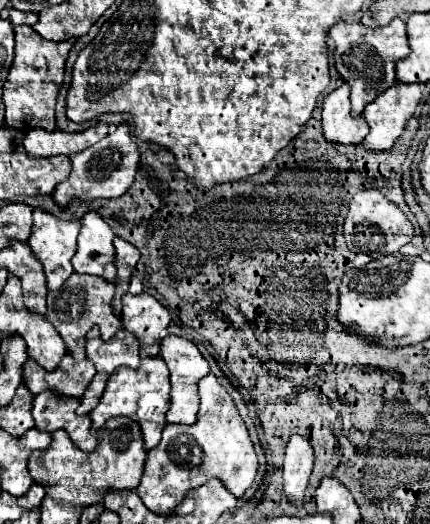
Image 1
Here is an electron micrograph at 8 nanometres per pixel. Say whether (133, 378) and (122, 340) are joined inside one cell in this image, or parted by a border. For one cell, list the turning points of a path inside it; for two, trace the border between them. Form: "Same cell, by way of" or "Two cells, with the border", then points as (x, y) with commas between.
Two cells, with the border (90, 414), (99, 404), (105, 392), (105, 387), (109, 382), (109, 377), (122, 366), (139, 368), (140, 358)

